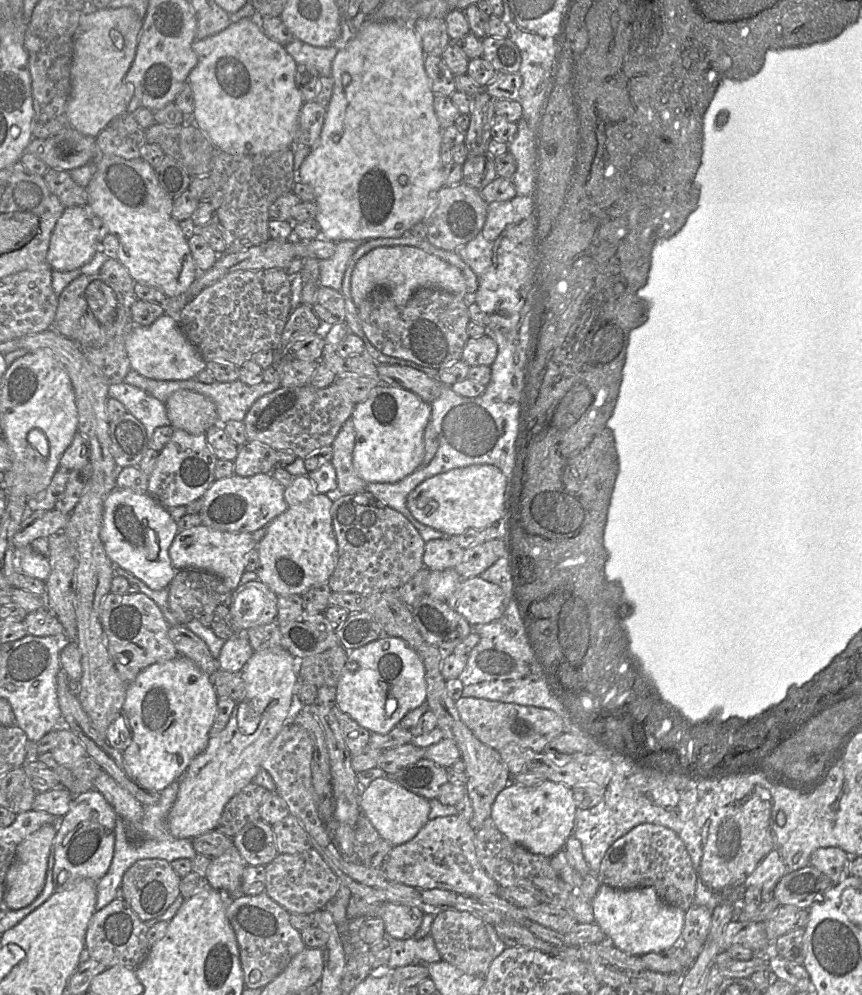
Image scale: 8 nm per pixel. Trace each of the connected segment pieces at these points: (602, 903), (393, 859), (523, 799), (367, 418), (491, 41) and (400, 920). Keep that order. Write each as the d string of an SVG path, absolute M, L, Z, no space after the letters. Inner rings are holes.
M601 885L592 900L592 908L594 920L607 940L626 953L642 956L680 945L686 911L664 902L651 886L615 889Z
M457 815L429 820L410 841L394 846L380 870L390 881L419 889L442 889L479 898L498 895L500 886L483 869L476 856L475 830Z
M546 779L536 786L510 782L496 797L490 817L510 841L534 854L552 857L572 835L577 806L572 788Z
M377 386L368 398L358 403L351 416L355 429L355 446L353 450L353 467L356 474L366 483L396 483L415 472L424 458L423 435L430 423L431 404L427 404L416 394L389 386Z
M486 36L482 39L482 57L494 68L495 73L516 73L521 65L518 46L510 37Z
M384 902L378 910L378 917L384 922L387 936L406 940L418 931L424 913L417 907Z

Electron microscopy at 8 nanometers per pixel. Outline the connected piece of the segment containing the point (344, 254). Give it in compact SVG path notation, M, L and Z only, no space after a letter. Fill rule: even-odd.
M340 241L336 243L334 255L327 260L319 260L319 286L332 288L342 293L342 284L348 263L363 241Z

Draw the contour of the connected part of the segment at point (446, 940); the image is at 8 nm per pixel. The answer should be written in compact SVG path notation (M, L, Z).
M448 909L434 917L430 934L443 961L467 974L486 977L490 964L495 958L485 925L482 919L469 912Z

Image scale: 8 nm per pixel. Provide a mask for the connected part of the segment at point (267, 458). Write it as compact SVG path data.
M247 442L239 447L234 462L235 475L252 477L270 474L274 470L277 451L261 442Z

